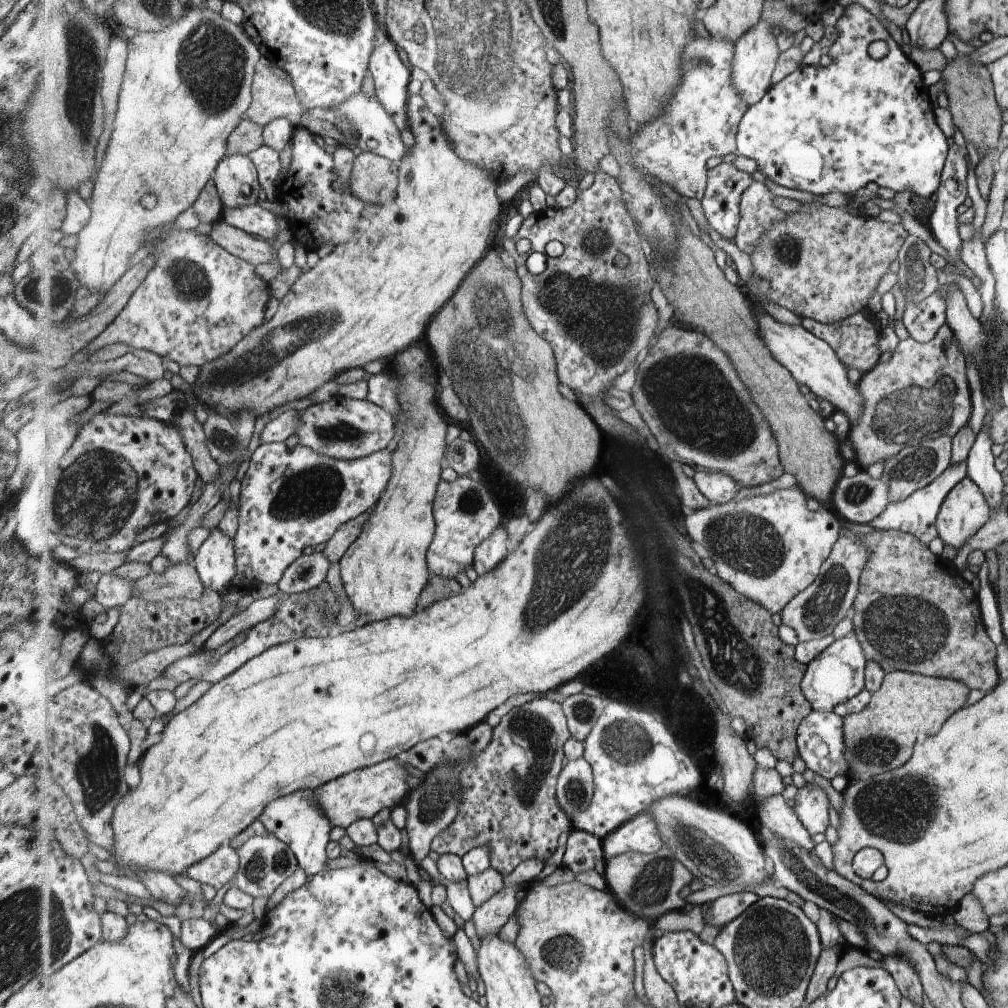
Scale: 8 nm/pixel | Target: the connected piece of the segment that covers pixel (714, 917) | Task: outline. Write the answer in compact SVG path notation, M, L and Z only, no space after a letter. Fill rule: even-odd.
M741 892L720 897L710 902L704 913L704 922L718 930L725 929L733 920L742 916L760 900L753 892Z

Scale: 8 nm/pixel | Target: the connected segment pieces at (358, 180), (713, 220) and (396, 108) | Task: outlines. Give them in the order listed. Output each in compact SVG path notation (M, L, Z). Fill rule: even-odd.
M359 151L350 184L352 194L362 202L389 207L398 194L400 168L386 157Z
M725 162L719 164L716 168L708 170L707 189L701 204L708 225L723 239L736 239L741 221L740 205L742 196L753 182L753 176L741 171L734 163Z
M382 31L379 46L370 61L374 77L376 98L388 114L394 117L395 125L403 132L408 127L409 82L411 70L403 64L395 44Z

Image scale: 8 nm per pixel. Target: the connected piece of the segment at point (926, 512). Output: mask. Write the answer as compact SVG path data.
M962 461L961 463L950 464L942 474L939 474L939 476L932 482L929 482L924 488L919 488L912 494L909 494L907 499L888 503L885 512L883 512L883 514L881 514L874 522L871 522L870 526L881 533L887 530L908 533L923 545L927 545L936 537L934 523L945 496L949 493L949 490L964 477L966 477L965 462Z

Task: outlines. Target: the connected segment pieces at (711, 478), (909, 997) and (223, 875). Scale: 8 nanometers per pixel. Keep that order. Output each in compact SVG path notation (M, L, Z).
M702 469L696 471L693 478L703 495L713 504L729 503L741 490L734 479L723 472Z
M897 956L883 957L883 964L883 967L895 980L895 984L900 990L900 996L910 1004L921 1007L924 996L922 994L923 986L906 959Z
M226 844L205 861L190 867L186 874L200 884L210 885L216 890L223 888L233 876L236 876L239 868L238 851L233 846Z

